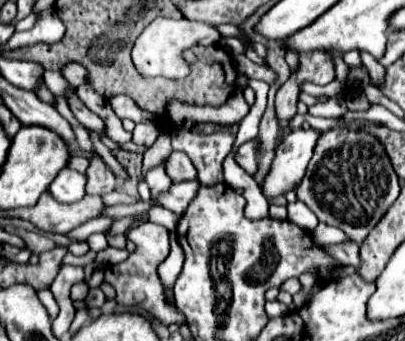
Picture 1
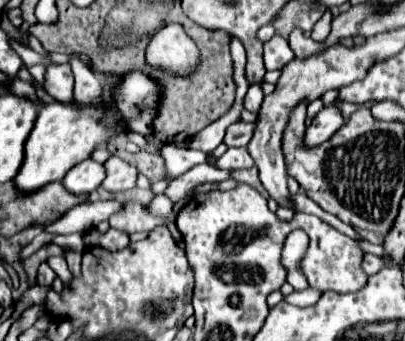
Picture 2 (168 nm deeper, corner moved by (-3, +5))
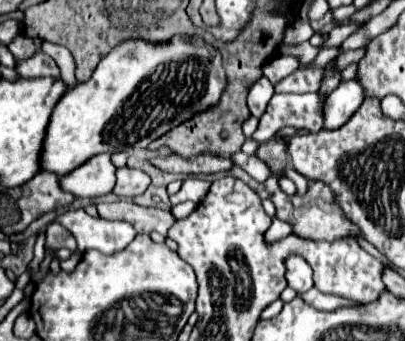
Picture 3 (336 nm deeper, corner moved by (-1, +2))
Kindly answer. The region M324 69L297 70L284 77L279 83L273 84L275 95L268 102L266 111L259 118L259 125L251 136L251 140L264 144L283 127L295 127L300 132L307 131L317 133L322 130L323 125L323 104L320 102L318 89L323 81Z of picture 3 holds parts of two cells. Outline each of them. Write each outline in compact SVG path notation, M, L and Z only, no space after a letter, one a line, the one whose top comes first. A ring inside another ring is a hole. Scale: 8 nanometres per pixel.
M324 69L297 70L273 84L275 94L303 94L317 92L323 81Z
M318 92L303 94L275 94L266 111L259 118L259 125L251 140L264 144L283 127L295 127L300 132L317 133L322 130L323 104Z

